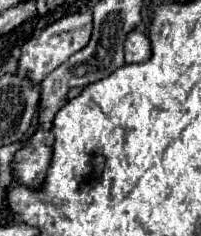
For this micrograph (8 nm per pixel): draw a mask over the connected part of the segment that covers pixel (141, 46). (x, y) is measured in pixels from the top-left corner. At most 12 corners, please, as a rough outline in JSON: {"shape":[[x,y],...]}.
{"shape":[[148,35],[126,37],[126,63],[144,63],[152,55]]}

